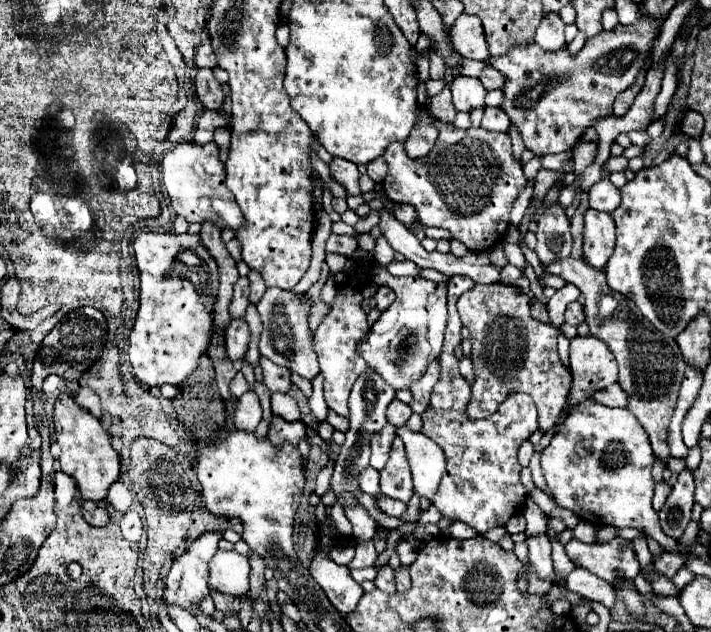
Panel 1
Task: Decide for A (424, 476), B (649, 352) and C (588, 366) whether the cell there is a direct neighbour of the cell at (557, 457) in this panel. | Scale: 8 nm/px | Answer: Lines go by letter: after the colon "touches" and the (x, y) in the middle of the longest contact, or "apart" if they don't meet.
A: apart
B: touches (644, 431)
C: touches (581, 401)

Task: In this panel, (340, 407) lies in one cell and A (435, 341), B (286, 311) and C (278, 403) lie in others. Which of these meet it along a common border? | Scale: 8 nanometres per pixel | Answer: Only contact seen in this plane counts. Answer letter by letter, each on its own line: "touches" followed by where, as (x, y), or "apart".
A: touches (358, 348)
B: touches (316, 354)
C: apart

